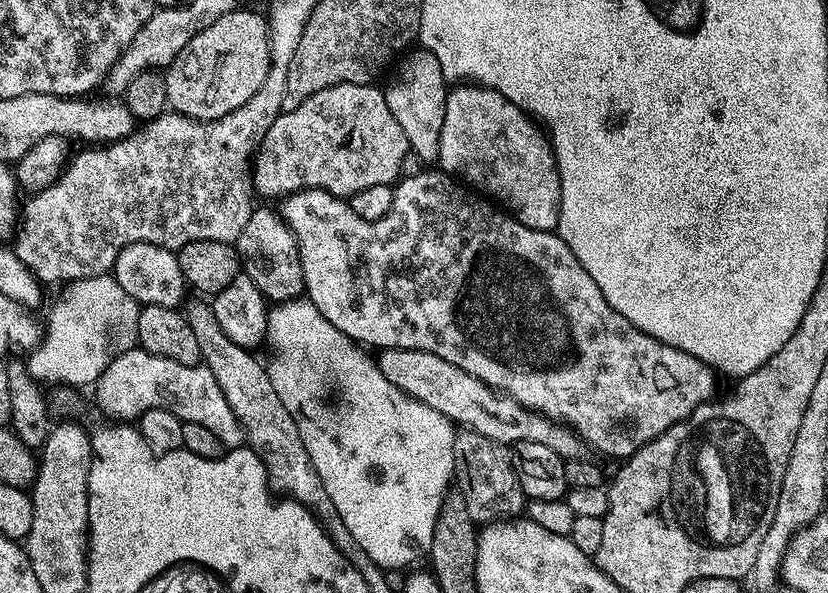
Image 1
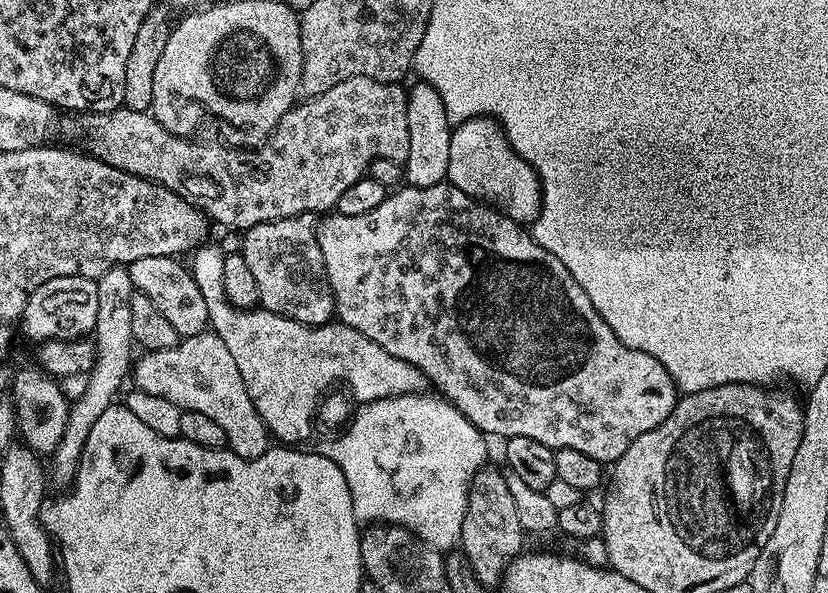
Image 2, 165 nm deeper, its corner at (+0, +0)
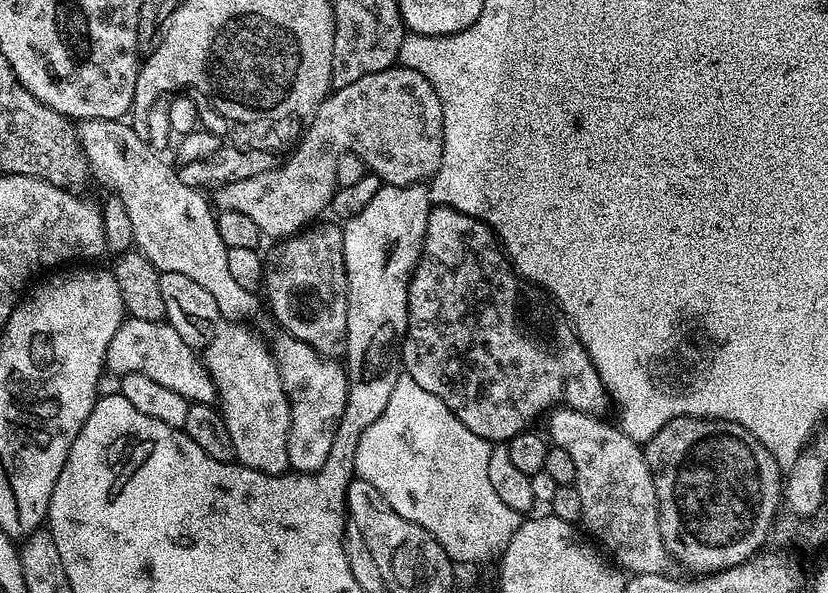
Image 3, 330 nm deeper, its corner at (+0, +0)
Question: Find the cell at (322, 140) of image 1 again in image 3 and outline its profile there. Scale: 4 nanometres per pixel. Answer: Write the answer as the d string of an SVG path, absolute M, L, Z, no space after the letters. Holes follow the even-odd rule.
M403 66L378 70L378 74L366 74L366 78L350 82L350 86L335 89L321 102L314 118L308 121L304 135L292 149L291 156L262 174L248 175L241 180L231 180L228 184L219 185L214 192L214 204L219 211L236 210L246 214L265 237L289 238L311 225L315 221L312 219L329 207L337 190L338 158L343 152L353 152L362 157L365 165L384 184L393 184L395 187L424 184L431 181L442 162L443 133L442 102L425 76L418 74L418 70Z

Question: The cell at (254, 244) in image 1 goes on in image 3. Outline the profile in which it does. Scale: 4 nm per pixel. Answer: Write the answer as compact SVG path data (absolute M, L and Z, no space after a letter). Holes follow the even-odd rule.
M331 223L321 228L309 227L281 243L284 245L277 250L276 257L270 260L266 268L266 293L272 312L287 335L299 340L311 337L312 349L323 352L329 358L336 358L347 350L347 274L346 262L343 261L344 229L339 223Z

